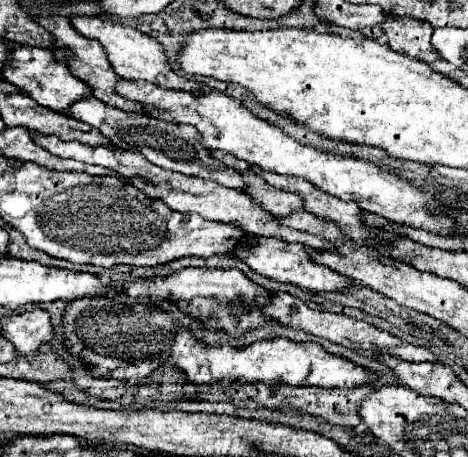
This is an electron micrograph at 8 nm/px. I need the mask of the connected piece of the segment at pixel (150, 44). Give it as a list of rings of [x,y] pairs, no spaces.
[[[69,16],[69,20],[71,20],[71,26],[81,36],[97,40],[103,46],[107,60],[119,78],[123,78],[123,80],[147,80],[147,82],[153,82],[153,84],[163,86],[163,88],[177,88],[177,90],[191,90],[191,92],[201,88],[201,84],[177,76],[169,68],[169,62],[163,54],[161,44],[155,38],[139,32],[137,28],[123,26],[119,22],[111,22],[111,20],[101,18],[101,16]]]

